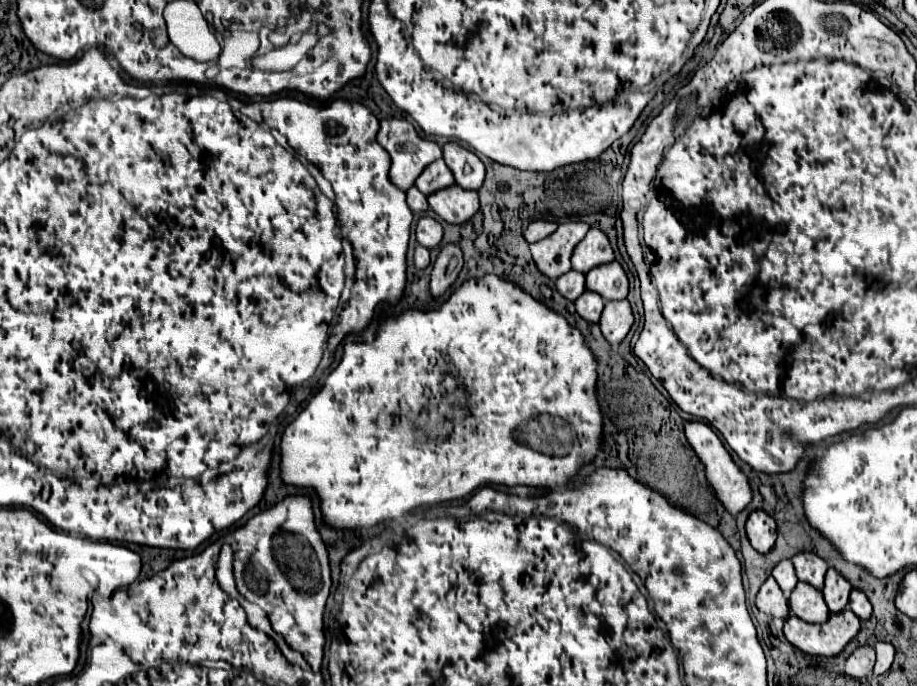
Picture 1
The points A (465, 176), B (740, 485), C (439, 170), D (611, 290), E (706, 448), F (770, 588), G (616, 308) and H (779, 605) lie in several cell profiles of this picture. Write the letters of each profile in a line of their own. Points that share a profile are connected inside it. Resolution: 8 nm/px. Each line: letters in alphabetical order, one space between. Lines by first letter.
A
B E
C
D
F H
G

